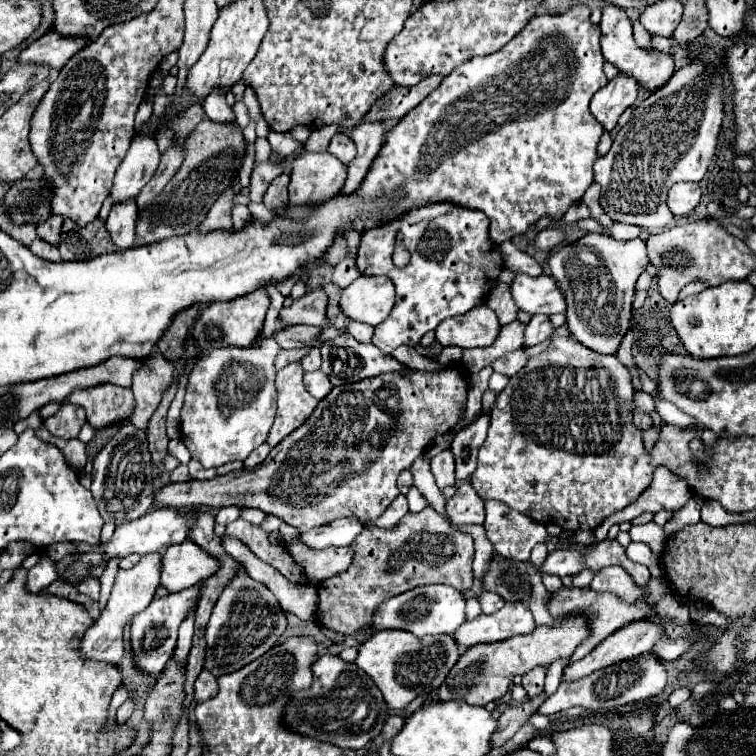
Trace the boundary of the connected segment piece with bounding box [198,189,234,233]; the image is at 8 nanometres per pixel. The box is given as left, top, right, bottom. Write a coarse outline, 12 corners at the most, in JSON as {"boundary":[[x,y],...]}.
{"boundary":[[232,189],[214,203],[198,233],[232,231]]}

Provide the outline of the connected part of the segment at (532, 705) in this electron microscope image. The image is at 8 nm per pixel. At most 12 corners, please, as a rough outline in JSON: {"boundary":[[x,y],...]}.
{"boundary":[[546,695],[508,707],[498,717],[490,749],[502,747],[538,711]]}

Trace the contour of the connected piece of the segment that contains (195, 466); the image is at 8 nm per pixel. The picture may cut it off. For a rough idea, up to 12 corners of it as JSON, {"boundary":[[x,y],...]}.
{"boundary":[[190,461],[192,479],[212,479],[216,469],[204,469],[198,461]]}

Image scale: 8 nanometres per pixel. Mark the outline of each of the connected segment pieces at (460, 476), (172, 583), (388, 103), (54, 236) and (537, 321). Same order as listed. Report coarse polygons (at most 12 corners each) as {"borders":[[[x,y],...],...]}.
{"borders":[[[488,415],[460,429],[450,445],[456,479],[468,479],[490,427]],[[192,539],[168,547],[160,587],[176,593],[218,569]],[[444,77],[392,87],[378,97],[364,123],[398,121],[420,105]],[[50,215],[38,223],[38,237],[58,245],[62,217]],[[532,315],[524,347],[534,347],[552,335],[546,315]]]}

